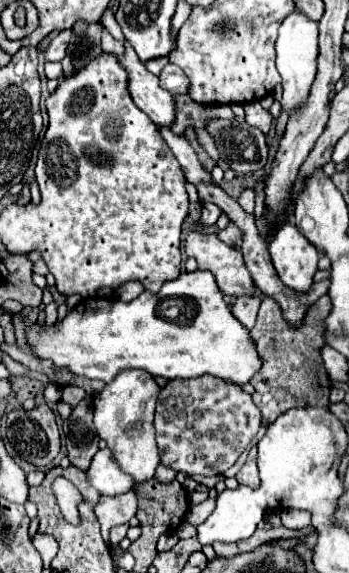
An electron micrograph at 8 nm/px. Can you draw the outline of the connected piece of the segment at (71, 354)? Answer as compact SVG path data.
M206 270L182 272L176 280L162 284L158 294L146 290L130 302L100 296L84 298L58 324L38 326L34 322L26 330L26 344L34 356L40 360L50 360L58 370L66 368L72 374L102 382L110 382L120 370L144 368L154 376L164 376L170 380L210 374L234 384L246 384L262 366L258 354L254 352L250 332L246 332L246 328L242 328L242 324L238 324L238 320L232 316L228 304L224 302L224 294L216 284L216 278Z

